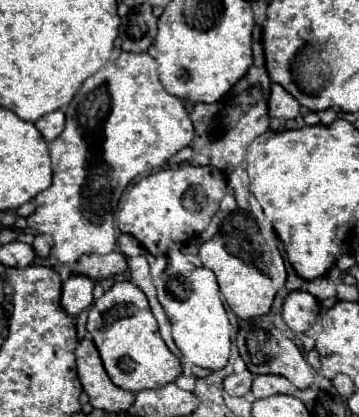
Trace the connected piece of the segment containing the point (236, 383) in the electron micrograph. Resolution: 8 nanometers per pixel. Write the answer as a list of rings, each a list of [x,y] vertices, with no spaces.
[[[243,371],[243,373],[231,373],[223,381],[223,387],[225,387],[227,395],[245,395],[249,391],[251,383],[253,383],[253,375],[249,371]]]

